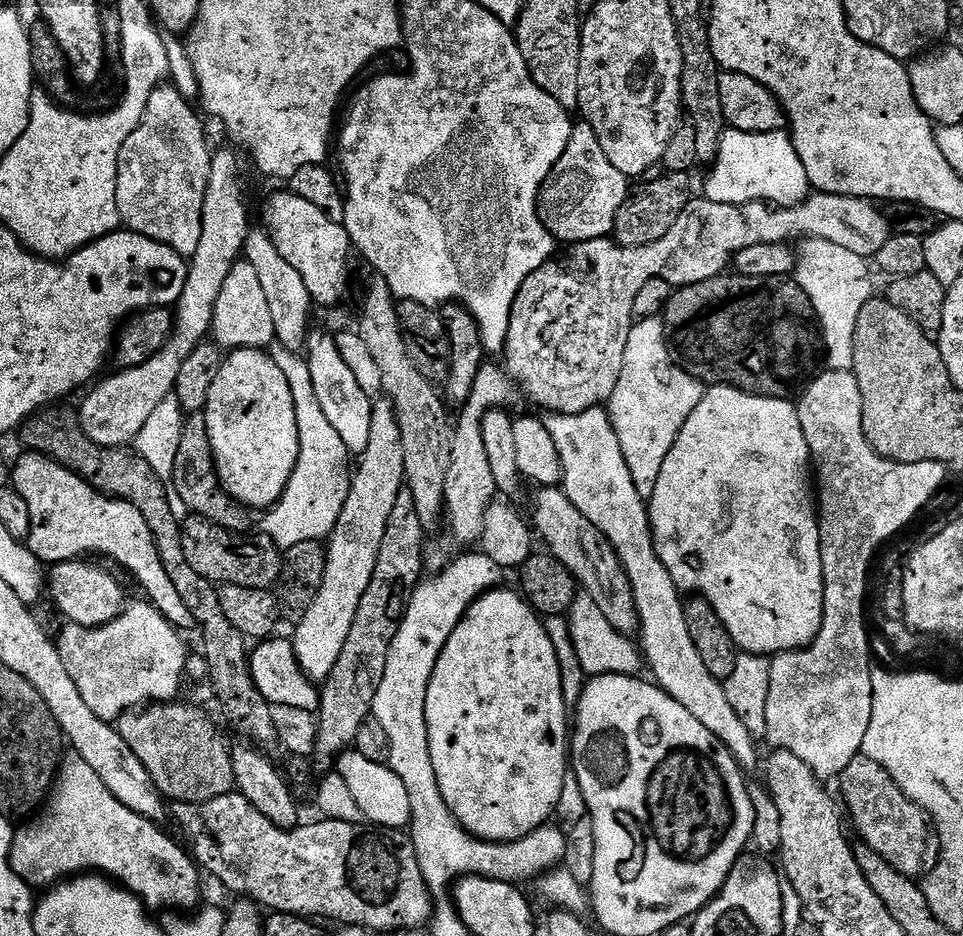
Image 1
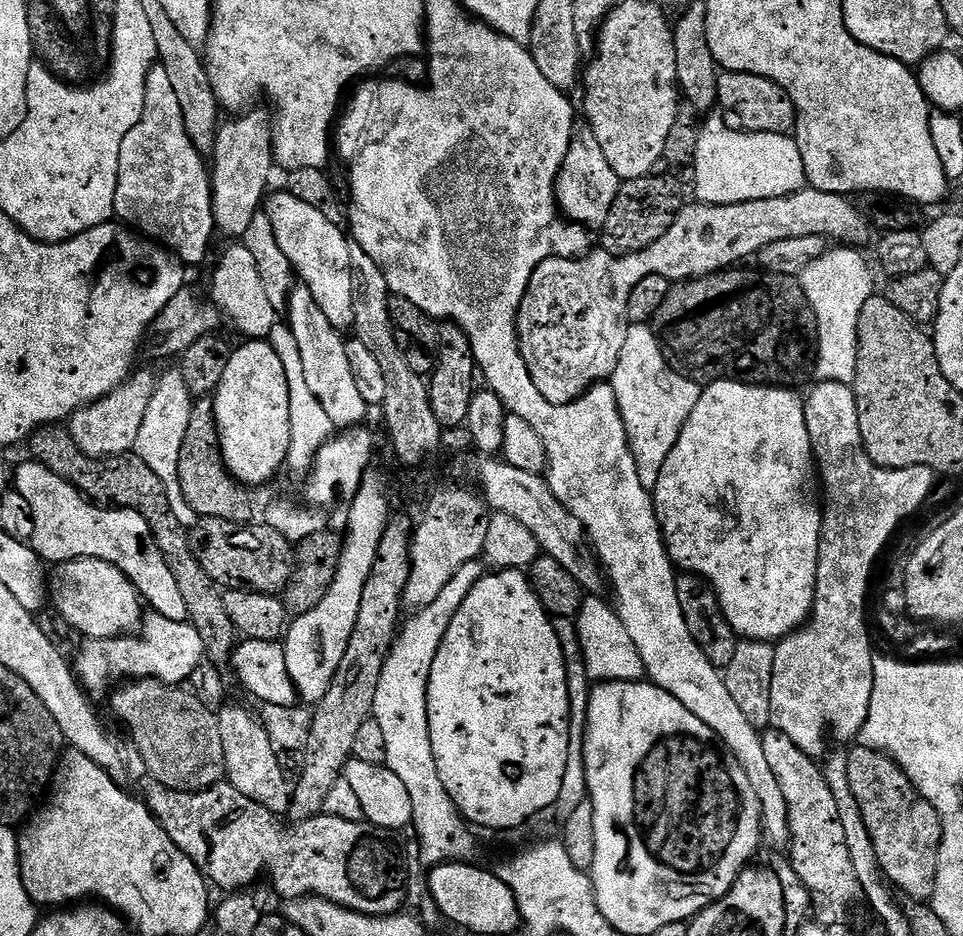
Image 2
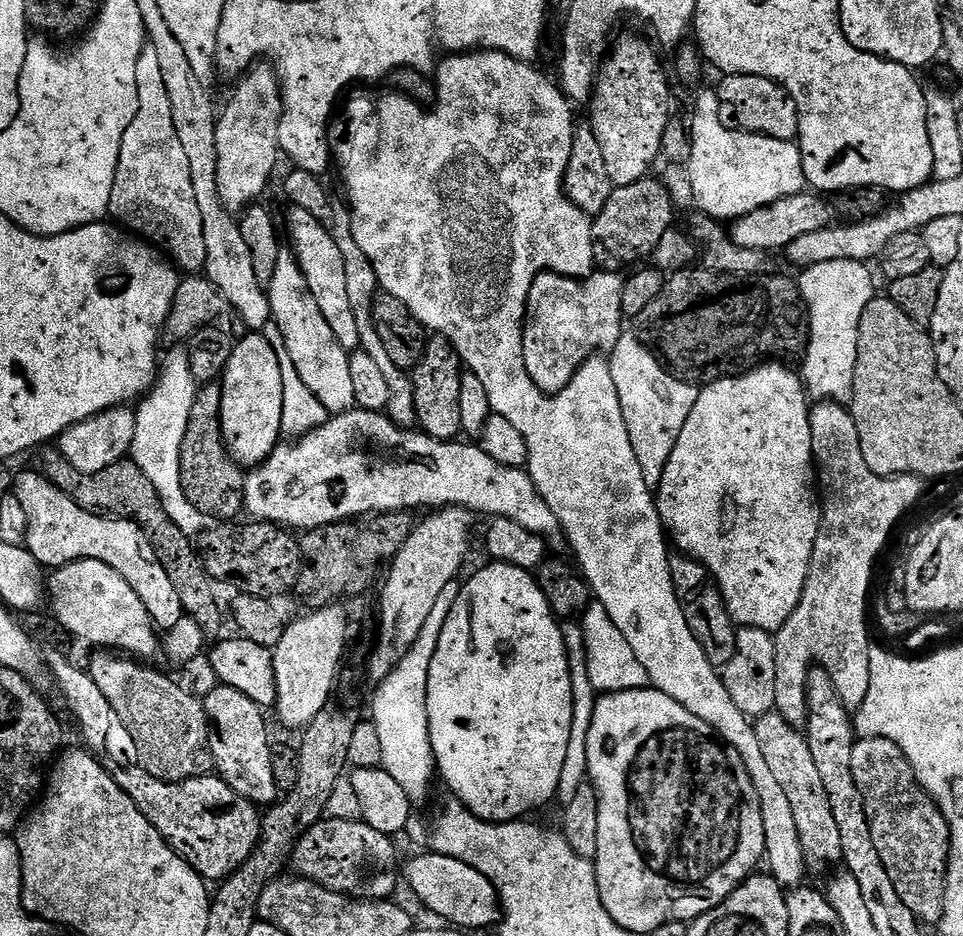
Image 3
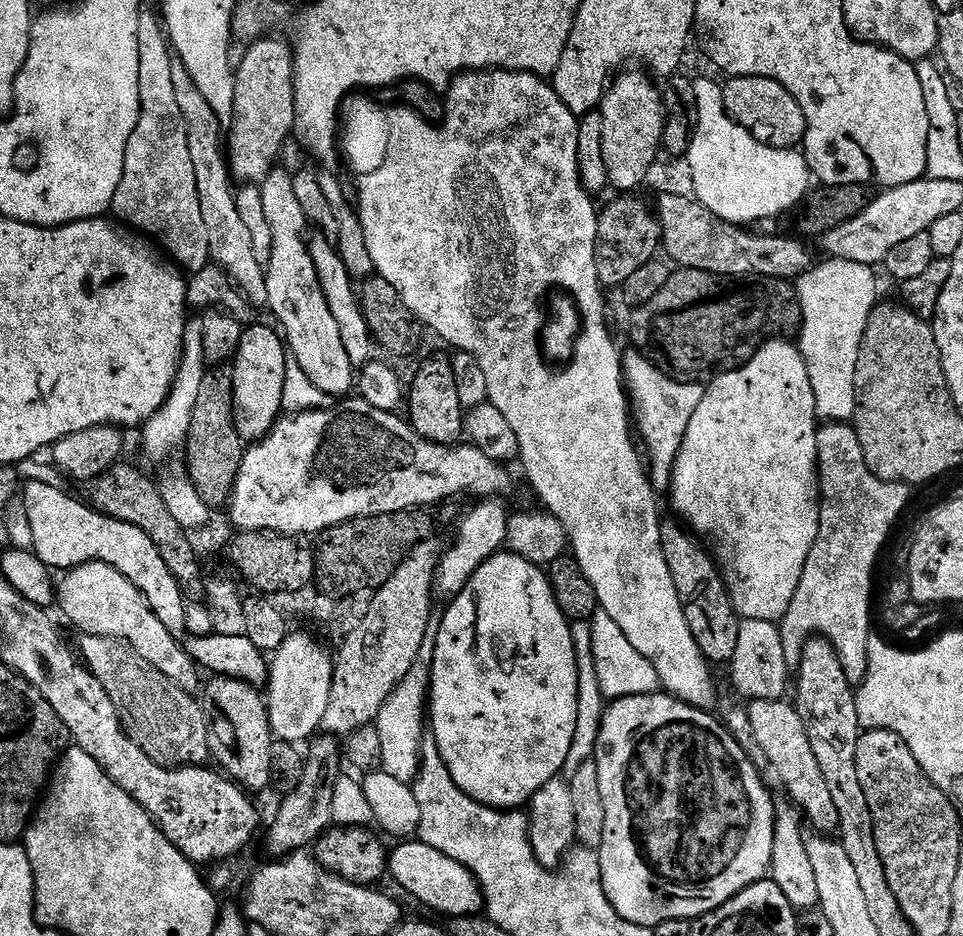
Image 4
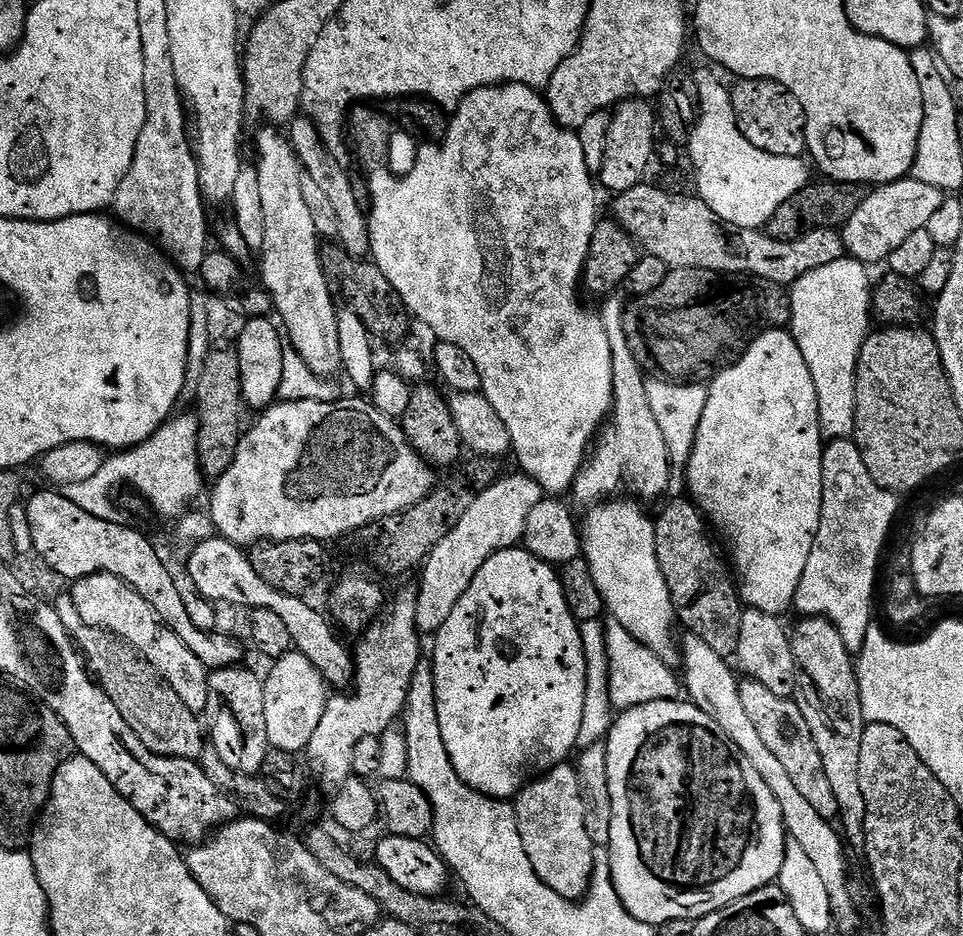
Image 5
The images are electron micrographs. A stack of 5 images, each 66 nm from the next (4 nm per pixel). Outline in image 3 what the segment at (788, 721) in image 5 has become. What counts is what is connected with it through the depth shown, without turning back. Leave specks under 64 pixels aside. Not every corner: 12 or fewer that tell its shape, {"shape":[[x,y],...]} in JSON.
{"shape":[[775,710],[755,725],[794,809],[805,861],[844,858],[807,735]]}

